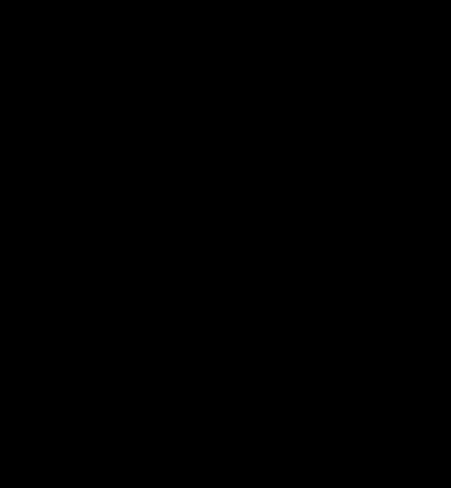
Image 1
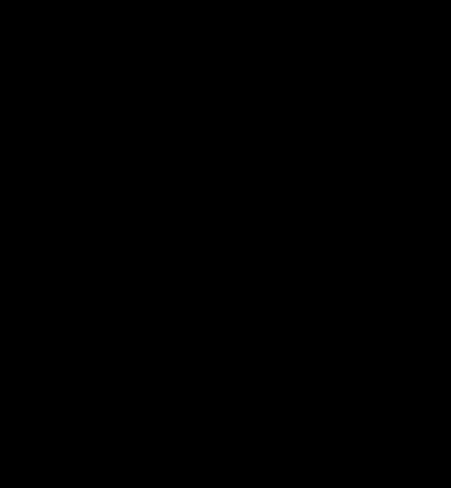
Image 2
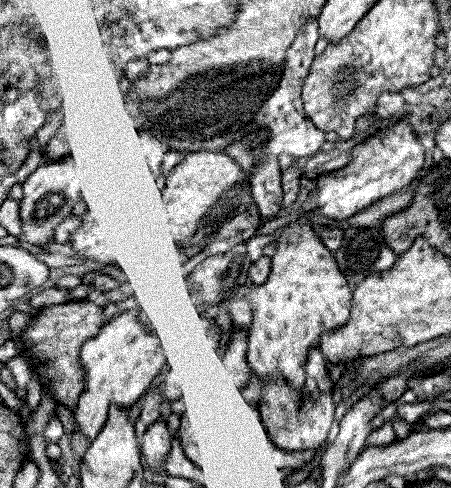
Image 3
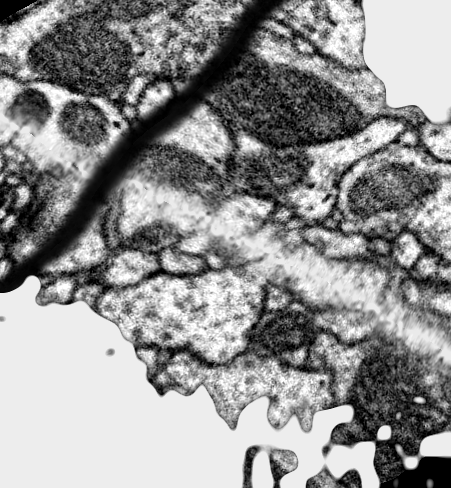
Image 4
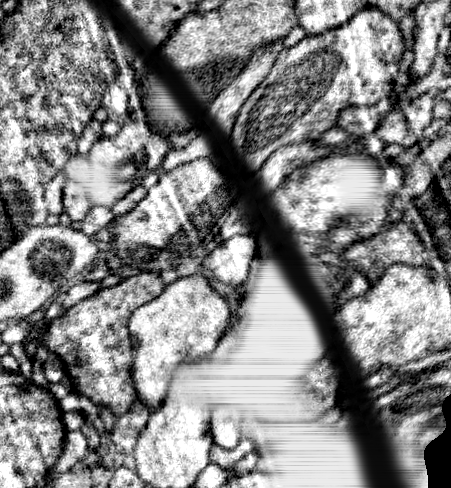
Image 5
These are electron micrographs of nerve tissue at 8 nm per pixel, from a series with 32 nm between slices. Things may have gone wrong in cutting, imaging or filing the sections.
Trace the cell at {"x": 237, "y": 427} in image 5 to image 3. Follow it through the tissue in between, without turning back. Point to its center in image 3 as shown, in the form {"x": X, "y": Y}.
{"x": 157, "y": 440}

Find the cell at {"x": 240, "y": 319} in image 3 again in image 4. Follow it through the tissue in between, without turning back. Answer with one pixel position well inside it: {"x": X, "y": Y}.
{"x": 129, "y": 267}

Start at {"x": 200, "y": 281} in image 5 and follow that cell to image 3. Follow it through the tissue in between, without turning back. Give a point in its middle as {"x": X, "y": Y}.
{"x": 120, "y": 366}

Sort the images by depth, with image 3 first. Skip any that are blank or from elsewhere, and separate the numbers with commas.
3, 4, 5

